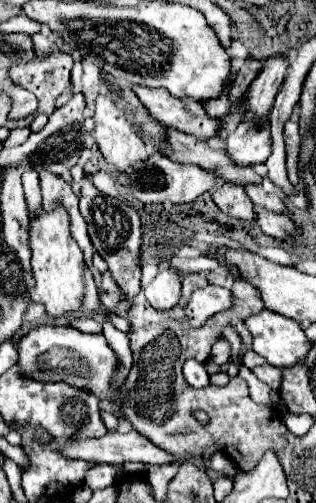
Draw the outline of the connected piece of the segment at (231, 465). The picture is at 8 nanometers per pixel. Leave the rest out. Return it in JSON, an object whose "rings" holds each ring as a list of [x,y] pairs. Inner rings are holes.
{"rings":[[[217,452],[217,454],[213,456],[211,466],[213,466],[213,470],[217,470],[219,474],[229,474],[229,476],[235,476],[235,474],[239,472],[239,470],[237,470],[237,466],[235,466],[235,462],[233,462],[227,454],[223,454],[223,452]]]}

